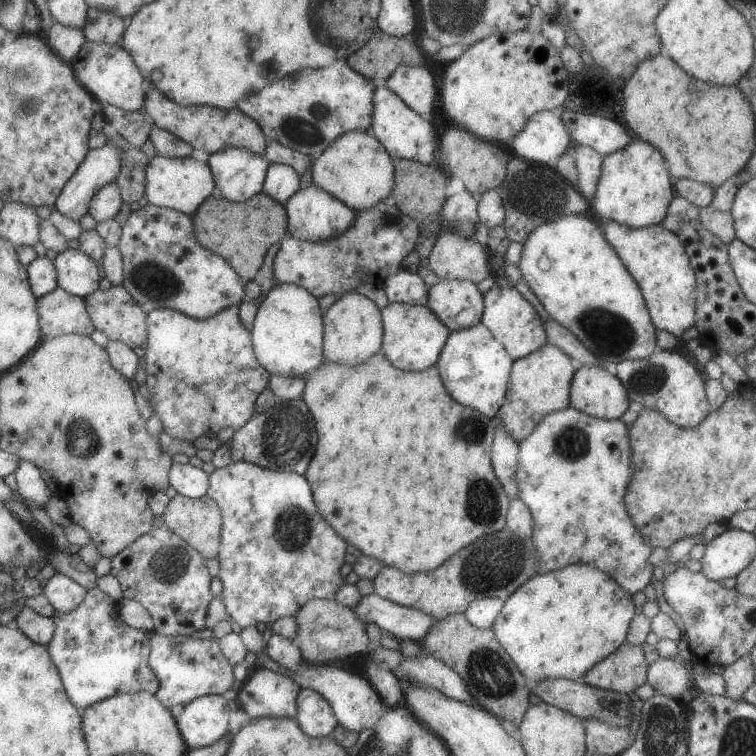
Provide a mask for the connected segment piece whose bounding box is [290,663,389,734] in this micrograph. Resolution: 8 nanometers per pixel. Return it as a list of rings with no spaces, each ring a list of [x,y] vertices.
[[[330,663],[305,664],[301,670],[291,672],[290,676],[297,684],[300,684],[301,689],[311,689],[324,696],[324,699],[328,700],[328,704],[332,706],[338,723],[358,734],[362,730],[372,729],[376,726],[376,722],[384,716],[384,712],[389,708],[366,678],[331,666]]]

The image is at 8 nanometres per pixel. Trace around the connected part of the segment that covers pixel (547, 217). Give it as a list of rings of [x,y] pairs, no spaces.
[[[516,155],[509,157],[506,178],[497,190],[505,208],[503,226],[507,238],[522,245],[526,242],[528,234],[540,224],[555,222],[560,216],[585,215],[584,212],[588,214],[588,208],[591,208],[589,200],[585,199],[579,190],[564,180],[559,173],[556,174],[553,166],[526,162]]]

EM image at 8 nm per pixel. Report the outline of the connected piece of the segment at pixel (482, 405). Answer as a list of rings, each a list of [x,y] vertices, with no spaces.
[[[479,323],[472,328],[451,332],[437,366],[446,391],[456,402],[492,419],[508,400],[507,392],[513,362],[510,354],[492,332]]]

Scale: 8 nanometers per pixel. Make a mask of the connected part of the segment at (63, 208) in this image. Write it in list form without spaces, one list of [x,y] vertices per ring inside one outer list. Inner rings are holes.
[[[106,144],[101,148],[91,149],[64,186],[54,205],[57,212],[79,222],[84,214],[89,214],[89,203],[93,195],[106,184],[116,182],[120,168],[122,158],[116,146]]]

